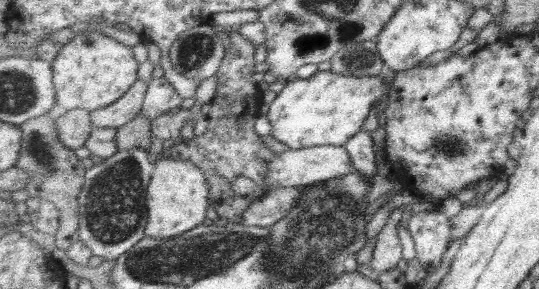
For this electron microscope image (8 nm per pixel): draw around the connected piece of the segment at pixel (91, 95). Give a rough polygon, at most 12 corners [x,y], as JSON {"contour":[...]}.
{"contour":[[90,28],[52,62],[67,111],[111,107],[139,79],[133,48]]}

